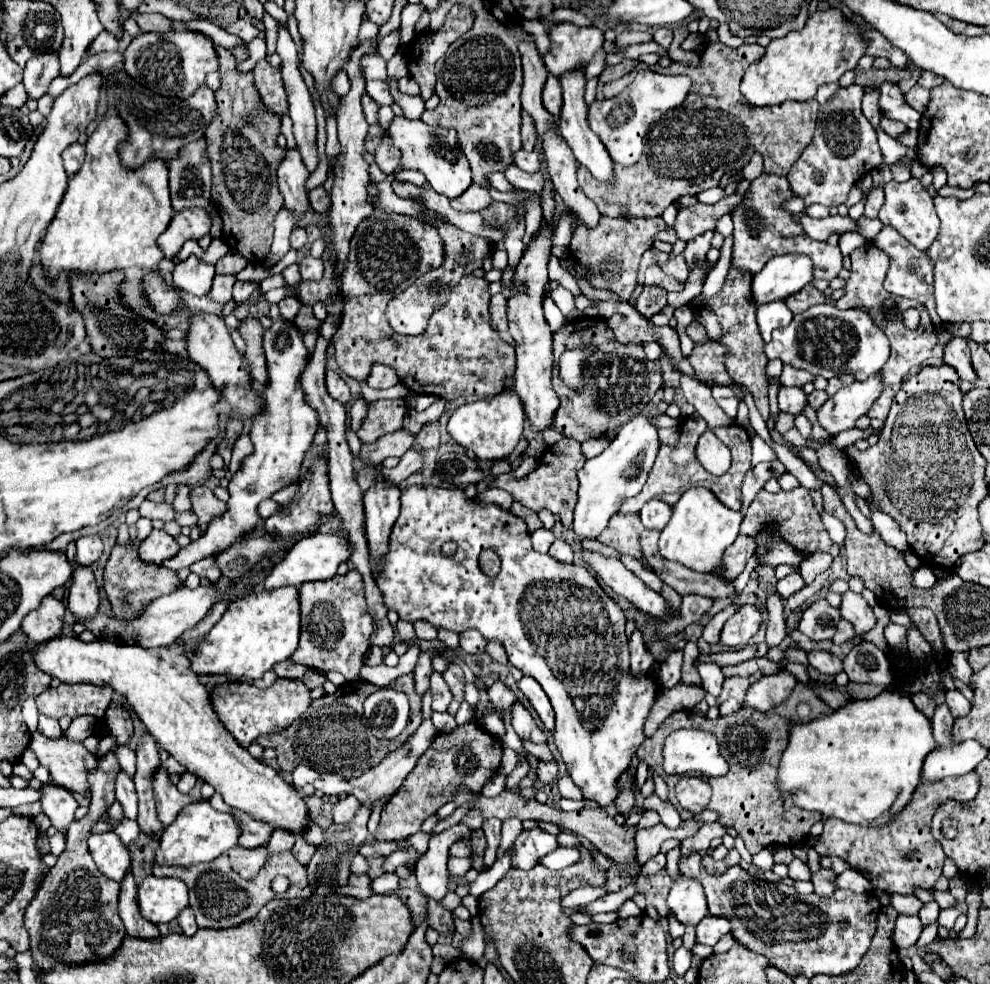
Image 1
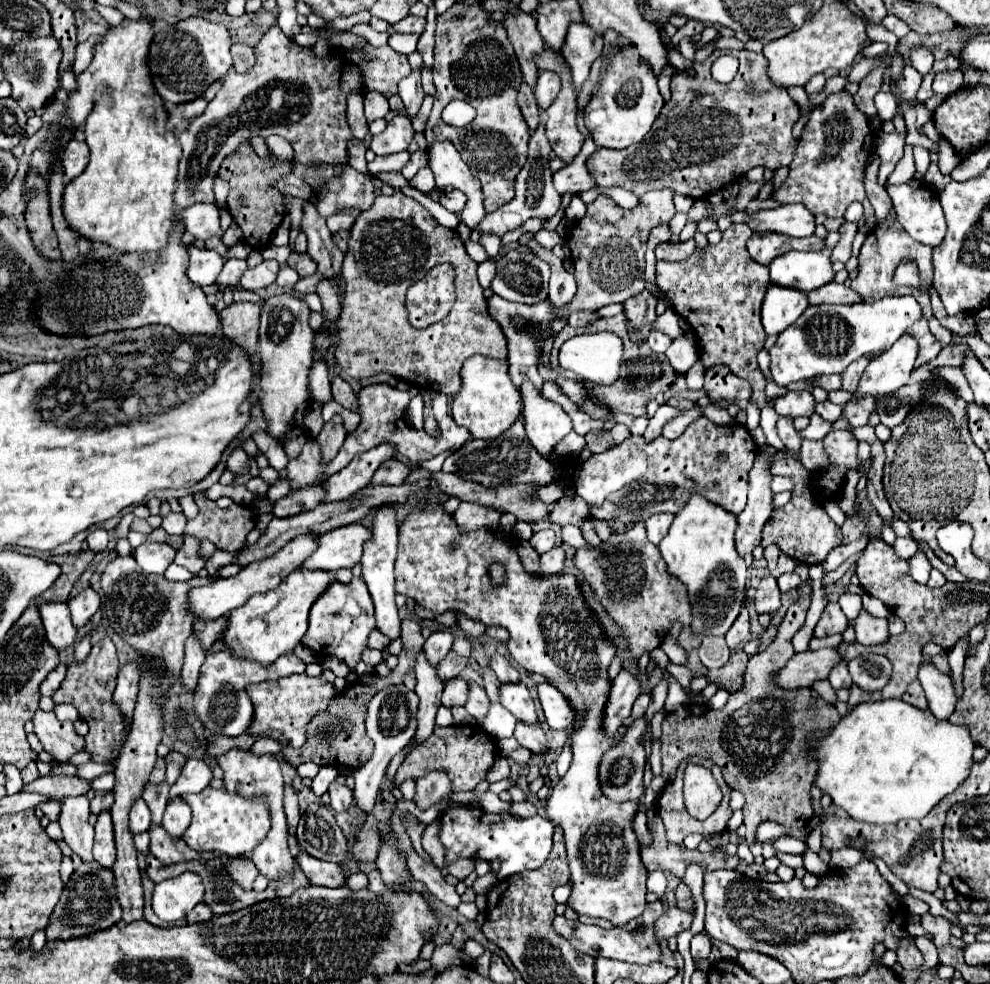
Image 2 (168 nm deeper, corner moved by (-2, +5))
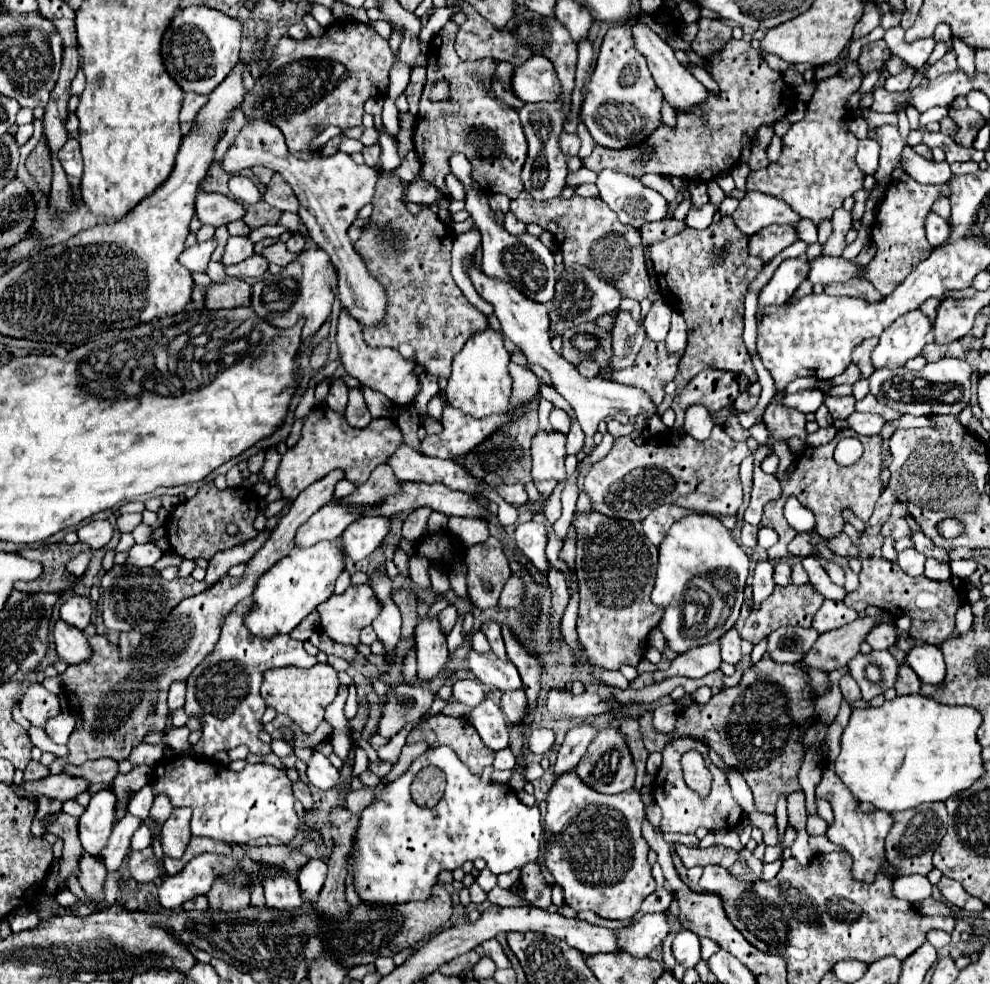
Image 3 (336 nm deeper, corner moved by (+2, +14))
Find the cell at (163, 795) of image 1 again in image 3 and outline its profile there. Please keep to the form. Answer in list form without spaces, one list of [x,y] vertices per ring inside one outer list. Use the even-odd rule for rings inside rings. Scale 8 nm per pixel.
[[[174,808],[170,818],[162,824],[162,850],[166,856],[180,858],[190,842],[190,816],[188,808]]]

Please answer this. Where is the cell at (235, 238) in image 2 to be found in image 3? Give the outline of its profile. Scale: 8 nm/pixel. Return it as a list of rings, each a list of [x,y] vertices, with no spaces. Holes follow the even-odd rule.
[[[358,20],[336,22],[320,38],[294,40],[282,36],[266,70],[256,78],[254,88],[246,92],[236,110],[242,110],[246,120],[268,118],[282,130],[290,152],[312,152],[310,146],[324,128],[338,126],[346,130],[362,124],[364,102],[386,94],[394,64],[396,54],[390,50],[388,40]]]

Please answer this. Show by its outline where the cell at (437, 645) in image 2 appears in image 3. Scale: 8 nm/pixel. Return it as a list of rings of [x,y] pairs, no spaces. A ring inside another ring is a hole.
[[[448,606],[448,608],[444,608],[444,610],[438,614],[438,622],[440,622],[444,634],[448,634],[448,632],[452,630],[452,626],[456,624],[456,618],[458,618],[458,612],[456,612],[454,606]]]

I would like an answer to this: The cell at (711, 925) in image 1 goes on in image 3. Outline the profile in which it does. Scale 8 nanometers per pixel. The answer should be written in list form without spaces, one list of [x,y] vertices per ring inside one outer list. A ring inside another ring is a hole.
[[[682,930],[672,942],[672,952],[684,968],[694,968],[700,960],[700,938],[690,930]]]

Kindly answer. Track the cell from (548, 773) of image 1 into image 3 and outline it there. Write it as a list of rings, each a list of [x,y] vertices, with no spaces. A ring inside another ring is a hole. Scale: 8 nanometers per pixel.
[[[516,690],[516,692],[506,692],[500,700],[500,708],[506,714],[506,720],[510,724],[520,724],[522,718],[528,714],[528,698],[524,694],[524,690]]]

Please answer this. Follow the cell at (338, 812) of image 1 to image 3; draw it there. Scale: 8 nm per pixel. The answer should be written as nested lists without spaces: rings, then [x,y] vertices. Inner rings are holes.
[[[314,750],[310,758],[306,774],[308,774],[310,784],[314,784],[320,790],[332,790],[336,784],[340,784],[340,770],[336,770],[330,764],[330,760],[318,750]]]

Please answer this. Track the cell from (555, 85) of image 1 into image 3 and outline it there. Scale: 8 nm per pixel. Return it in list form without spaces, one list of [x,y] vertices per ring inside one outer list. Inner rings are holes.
[[[534,56],[522,66],[516,66],[512,86],[522,102],[554,102],[560,94],[554,66],[544,56]]]

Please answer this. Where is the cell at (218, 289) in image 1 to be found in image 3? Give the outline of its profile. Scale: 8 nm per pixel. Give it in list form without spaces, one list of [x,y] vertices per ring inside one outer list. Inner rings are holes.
[[[230,236],[228,244],[226,244],[226,250],[224,250],[224,256],[222,256],[222,264],[224,266],[232,266],[232,264],[238,264],[246,258],[250,258],[254,254],[254,246],[248,238],[244,236]]]

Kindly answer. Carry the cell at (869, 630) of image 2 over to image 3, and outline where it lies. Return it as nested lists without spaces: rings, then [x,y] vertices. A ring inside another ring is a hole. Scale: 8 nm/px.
[[[876,624],[868,636],[866,636],[866,642],[874,648],[874,650],[886,650],[890,648],[892,644],[896,644],[896,632],[892,626],[888,624]]]

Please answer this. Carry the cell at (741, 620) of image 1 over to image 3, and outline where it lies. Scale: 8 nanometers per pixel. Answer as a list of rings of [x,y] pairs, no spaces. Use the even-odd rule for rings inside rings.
[[[736,628],[720,638],[720,652],[722,652],[722,660],[728,664],[740,662],[740,634]]]

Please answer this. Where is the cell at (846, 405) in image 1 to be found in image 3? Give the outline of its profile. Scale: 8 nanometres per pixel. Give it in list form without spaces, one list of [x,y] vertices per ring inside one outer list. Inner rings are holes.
[[[912,310],[900,316],[892,326],[888,326],[878,346],[872,352],[872,366],[874,368],[904,368],[904,364],[918,356],[926,346],[930,322],[920,310]]]

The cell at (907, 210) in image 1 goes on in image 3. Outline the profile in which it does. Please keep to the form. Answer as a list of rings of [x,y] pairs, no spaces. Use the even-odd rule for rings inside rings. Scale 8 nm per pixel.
[[[928,214],[924,230],[926,230],[926,238],[932,246],[944,244],[948,240],[948,234],[950,234],[950,228],[948,228],[946,220],[940,218],[938,214]]]

